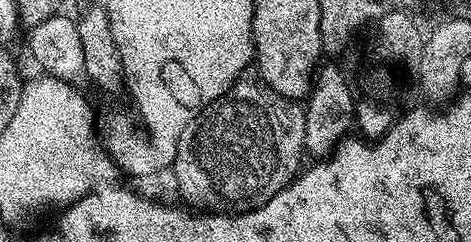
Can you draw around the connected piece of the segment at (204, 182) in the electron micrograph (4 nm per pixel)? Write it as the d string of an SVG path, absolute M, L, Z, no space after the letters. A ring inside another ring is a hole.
M249 78L238 79L219 98L206 103L179 133L171 176L190 208L256 211L302 170L304 106Z

